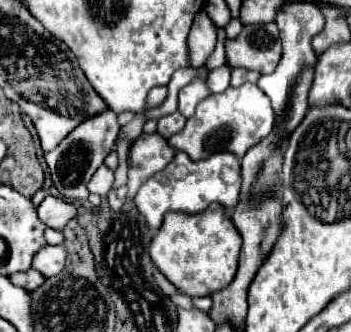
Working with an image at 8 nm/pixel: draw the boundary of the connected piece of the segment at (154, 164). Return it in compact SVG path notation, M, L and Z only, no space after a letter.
M143 133L139 139L135 139L131 143L131 149L129 149L129 159L127 159L127 165L129 165L129 181L127 181L127 197L125 201L133 201L133 197L137 195L139 187L157 171L161 171L163 167L167 167L167 163L173 159L173 155L177 153L177 149L171 149L171 145L159 135L159 133Z

